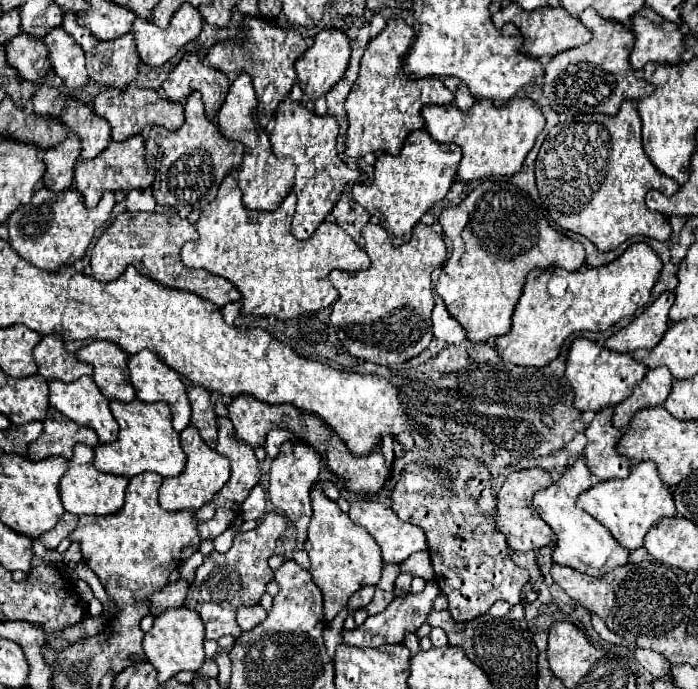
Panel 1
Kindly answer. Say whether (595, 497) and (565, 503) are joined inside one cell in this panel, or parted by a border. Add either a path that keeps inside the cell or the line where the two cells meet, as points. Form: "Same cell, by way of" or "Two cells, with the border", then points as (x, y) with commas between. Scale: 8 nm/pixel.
Two cells, with the border (595, 481), (594, 486), (577, 497), (576, 506), (578, 510), (586, 511), (591, 517), (599, 521), (611, 534)

